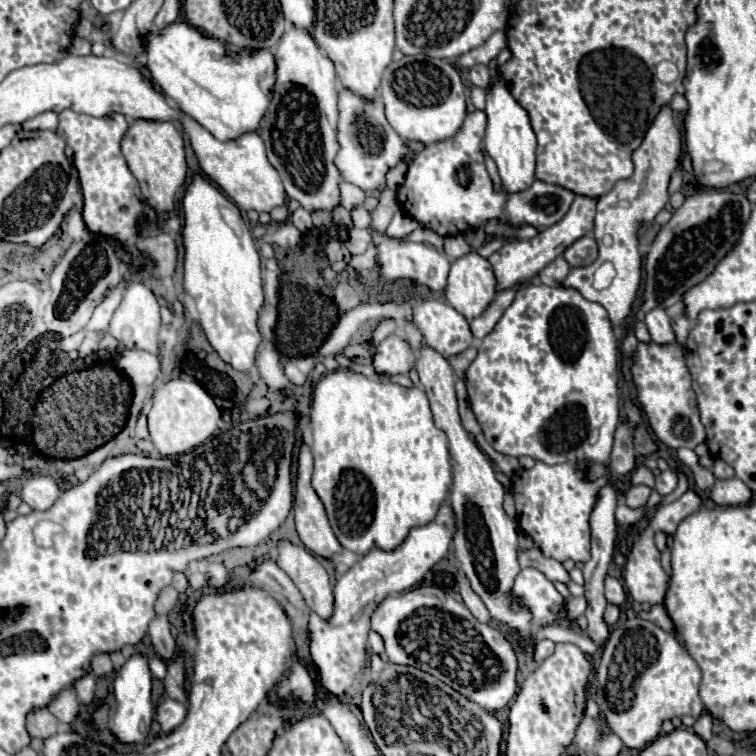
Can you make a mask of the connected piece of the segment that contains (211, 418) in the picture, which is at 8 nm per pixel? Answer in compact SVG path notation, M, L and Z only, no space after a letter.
M169 380L153 396L149 412L149 434L161 456L175 456L207 443L219 434L221 412L213 398L195 380Z

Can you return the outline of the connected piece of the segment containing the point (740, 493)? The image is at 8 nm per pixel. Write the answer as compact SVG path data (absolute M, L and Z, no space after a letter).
M729 478L729 480L715 480L707 496L719 506L729 506L729 504L737 506L737 504L747 504L753 498L753 492L739 478Z

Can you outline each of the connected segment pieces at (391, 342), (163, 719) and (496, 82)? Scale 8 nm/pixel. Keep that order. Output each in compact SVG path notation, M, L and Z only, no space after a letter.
M391 334L377 346L373 366L377 372L405 374L415 366L415 354L403 336Z
M163 698L157 708L157 720L159 720L163 732L171 732L173 728L177 728L185 720L185 712L187 712L185 704L181 704L173 698Z
M489 68L489 74L491 74L491 80L489 80L489 86L485 88L487 130L485 130L483 144L499 168L503 188L507 192L519 192L519 190L529 188L535 180L537 138L535 138L535 132L531 128L531 120L529 120L527 110L513 98L509 82L499 74L497 68Z

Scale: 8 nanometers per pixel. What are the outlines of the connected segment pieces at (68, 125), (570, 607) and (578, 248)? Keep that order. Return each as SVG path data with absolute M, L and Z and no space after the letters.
M73 110L59 114L57 132L65 136L67 144L73 148L73 162L79 170L81 190L85 196L83 218L91 232L113 236L127 242L137 234L137 218L143 214L141 190L135 176L129 172L127 162L121 154L121 140L129 124L125 116L113 114L107 118L93 118Z
M585 596L571 598L571 600L565 604L565 610L567 610L567 614L569 614L571 620L579 618L579 616L585 612L585 608L587 608L587 600L585 600Z
M583 236L565 250L565 260L569 266L587 266L597 258L597 242L593 236Z

